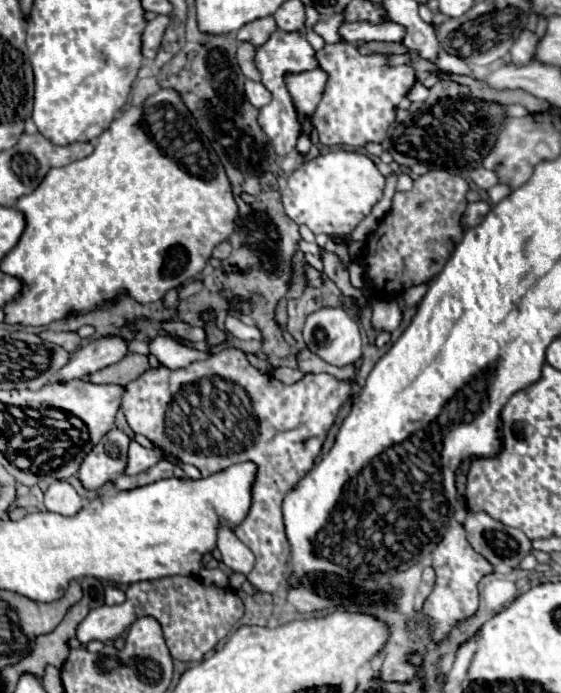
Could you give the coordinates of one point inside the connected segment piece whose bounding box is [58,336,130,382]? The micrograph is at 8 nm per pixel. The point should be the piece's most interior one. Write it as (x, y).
(100, 352)

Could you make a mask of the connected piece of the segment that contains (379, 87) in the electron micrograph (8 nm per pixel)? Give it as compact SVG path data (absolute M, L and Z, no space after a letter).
M326 44L316 52L318 64L328 72L328 84L324 96L312 116L318 140L324 146L350 146L362 148L368 142L382 142L394 122L394 108L408 94L416 82L412 66L386 66L386 56L370 54L362 56L352 44Z

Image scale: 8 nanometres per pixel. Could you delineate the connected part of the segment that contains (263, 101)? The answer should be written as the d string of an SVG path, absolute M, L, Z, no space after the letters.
M246 80L244 90L246 90L246 96L248 96L250 104L256 106L256 108L262 108L262 106L266 106L270 102L270 92L260 82Z

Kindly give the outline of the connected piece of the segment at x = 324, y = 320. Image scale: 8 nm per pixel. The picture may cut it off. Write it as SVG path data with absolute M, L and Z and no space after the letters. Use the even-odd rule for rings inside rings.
M320 308L320 310L312 312L304 324L304 342L306 342L308 350L312 350L324 362L338 366L338 368L354 364L362 354L360 326L342 308ZM324 336L326 336L326 346L324 346Z

